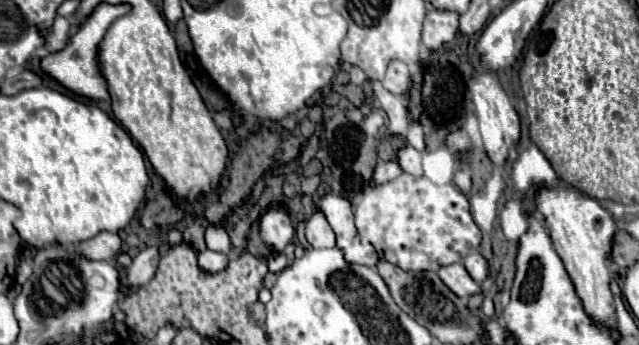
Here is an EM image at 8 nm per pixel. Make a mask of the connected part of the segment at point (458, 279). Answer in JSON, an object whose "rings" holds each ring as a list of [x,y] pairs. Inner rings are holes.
{"rings":[[[451,264],[439,270],[439,278],[449,286],[449,290],[453,290],[459,298],[469,298],[473,294],[477,294],[481,288],[477,282],[473,282],[473,278],[467,274],[463,264]]]}

